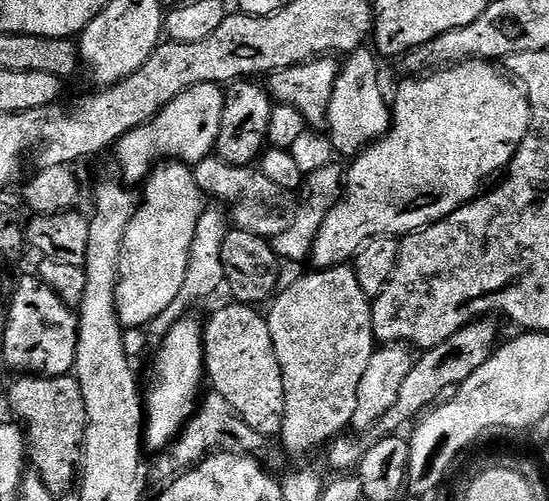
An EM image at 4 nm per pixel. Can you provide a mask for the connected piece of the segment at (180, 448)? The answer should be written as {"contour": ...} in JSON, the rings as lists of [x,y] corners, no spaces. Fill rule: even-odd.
{"contour":[[[210,391],[201,398],[197,412],[187,422],[177,440],[157,458],[159,461],[155,463],[154,469],[165,479],[173,479],[199,465],[211,453],[249,453],[252,457],[261,458],[266,445],[268,439],[252,431],[244,419],[237,417],[224,395]]]}

